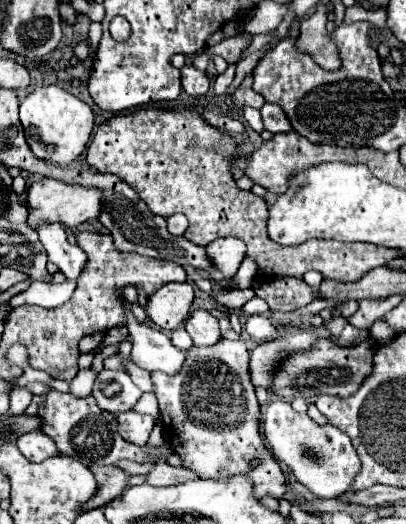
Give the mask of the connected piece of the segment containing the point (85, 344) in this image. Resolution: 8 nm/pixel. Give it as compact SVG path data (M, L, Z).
M107 330L99 331L96 334L88 335L83 337L79 342L79 350L82 353L90 352L91 350L98 347L98 345L102 342L104 339L104 336L106 335Z

